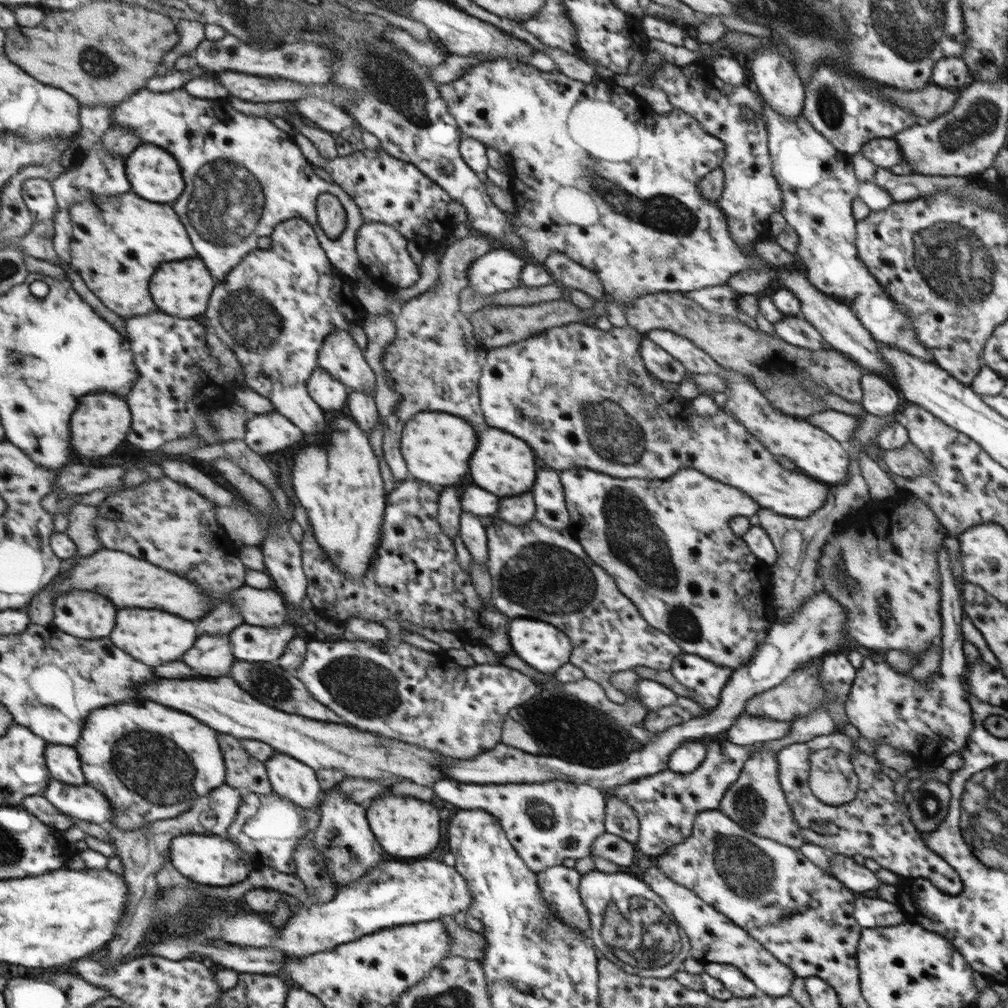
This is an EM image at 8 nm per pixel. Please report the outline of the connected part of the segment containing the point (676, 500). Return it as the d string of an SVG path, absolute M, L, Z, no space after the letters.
M581 467L560 471L558 478L571 518L568 523L571 535L583 546L584 553L613 577L648 625L668 633L683 653L703 657L713 664L733 670L752 660L757 647L768 636L771 596L765 594L769 580L763 580L763 564L747 548L733 548L745 544L733 536L731 520L755 515L760 508L755 500L687 467L681 467L667 480L621 480Z

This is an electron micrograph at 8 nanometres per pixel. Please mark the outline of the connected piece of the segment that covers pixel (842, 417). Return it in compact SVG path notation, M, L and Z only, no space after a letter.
M826 409L825 412L811 414L803 420L816 425L817 428L824 429L829 436L835 440L840 440L842 443L847 442L853 434L855 427L858 425L859 417L845 414L831 409Z

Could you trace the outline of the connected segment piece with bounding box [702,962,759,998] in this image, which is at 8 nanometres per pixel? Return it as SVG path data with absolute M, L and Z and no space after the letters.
M704 963L703 972L706 976L717 980L733 996L755 996L758 990L752 982L735 966L729 964Z

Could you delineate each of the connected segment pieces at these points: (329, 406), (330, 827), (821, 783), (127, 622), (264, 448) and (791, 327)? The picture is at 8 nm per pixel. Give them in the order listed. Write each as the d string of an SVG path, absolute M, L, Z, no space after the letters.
M320 366L308 380L309 394L324 410L341 410L348 405L349 388Z
M339 784L323 791L325 801L321 805L321 826L317 827L313 843L325 855L327 865L333 873L337 888L354 880L361 879L361 875L371 867L379 867L381 863L389 862L389 853L380 847L380 843L373 838L367 812L356 801L349 799L347 793L339 789Z
M825 748L811 755L808 787L817 800L828 805L842 805L855 798L857 778L848 755L835 748Z
M125 608L117 616L117 632L113 632L113 642L129 652L133 658L149 664L161 666L171 660L179 660L193 644L197 642L197 626L189 620L173 616L163 610L145 610L145 608Z
M279 411L252 414L244 440L255 453L279 452L303 442L303 429Z
M800 315L781 316L772 324L775 334L785 342L809 350L826 346L821 335Z

